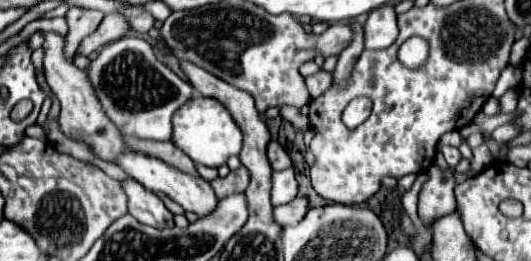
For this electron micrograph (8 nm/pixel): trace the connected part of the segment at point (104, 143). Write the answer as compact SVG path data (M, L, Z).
M44 32L46 34L46 42L44 42L44 72L46 72L46 82L50 84L50 90L54 92L54 96L60 102L60 128L66 136L80 140L84 144L88 144L92 148L92 152L96 154L96 158L106 160L116 164L118 156L124 154L128 148L128 144L124 142L124 138L120 136L118 128L114 128L114 124L110 124L110 120L106 120L106 114L102 112L102 106L98 104L98 98L94 96L94 90L90 88L90 82L86 80L86 74L82 70L78 70L72 60L64 58L64 38L58 36L56 32Z

